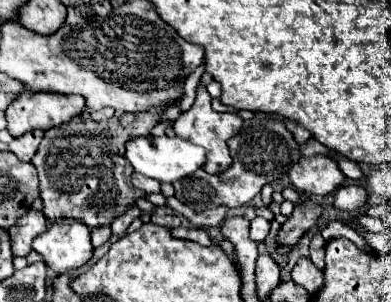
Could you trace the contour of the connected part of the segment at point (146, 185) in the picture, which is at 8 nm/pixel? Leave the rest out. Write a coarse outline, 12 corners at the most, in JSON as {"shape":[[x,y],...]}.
{"shape":[[140,173],[132,175],[134,187],[146,193],[158,193],[160,183]]}

